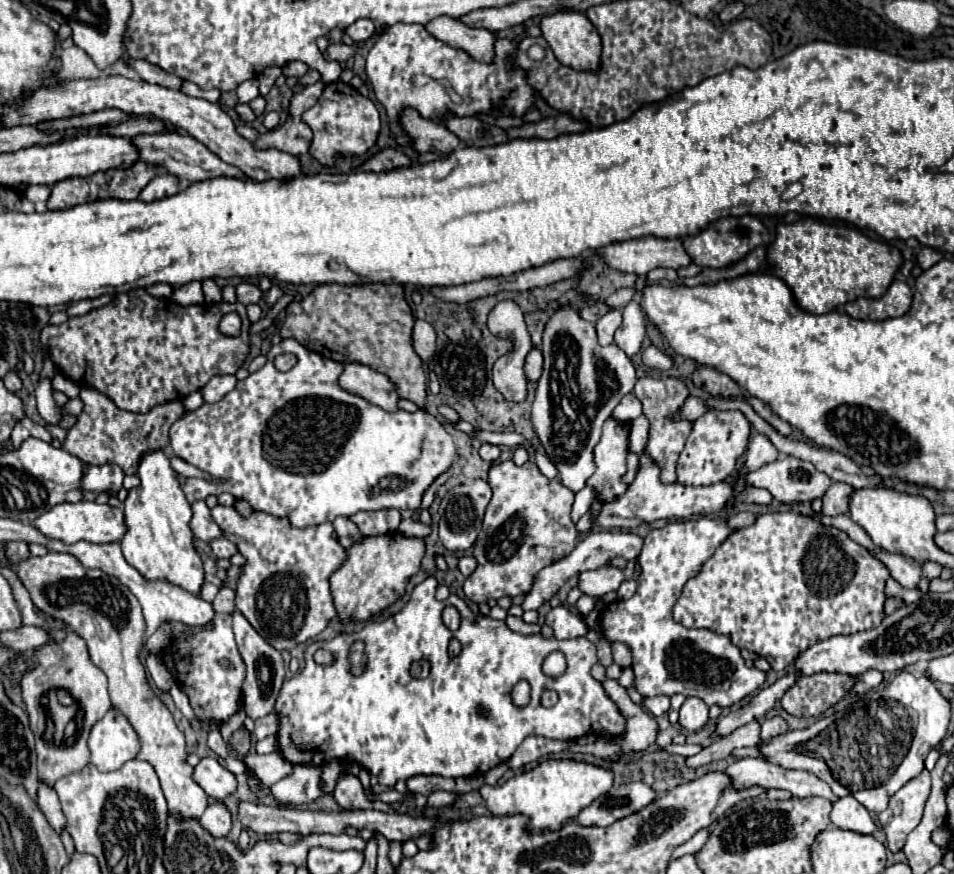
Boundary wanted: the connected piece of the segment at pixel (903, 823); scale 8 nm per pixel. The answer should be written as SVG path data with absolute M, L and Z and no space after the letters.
M924 769L918 777L908 781L892 799L886 811L878 815L878 823L886 831L888 849L898 853L906 845L906 837L922 821L924 803L930 795L930 773Z

